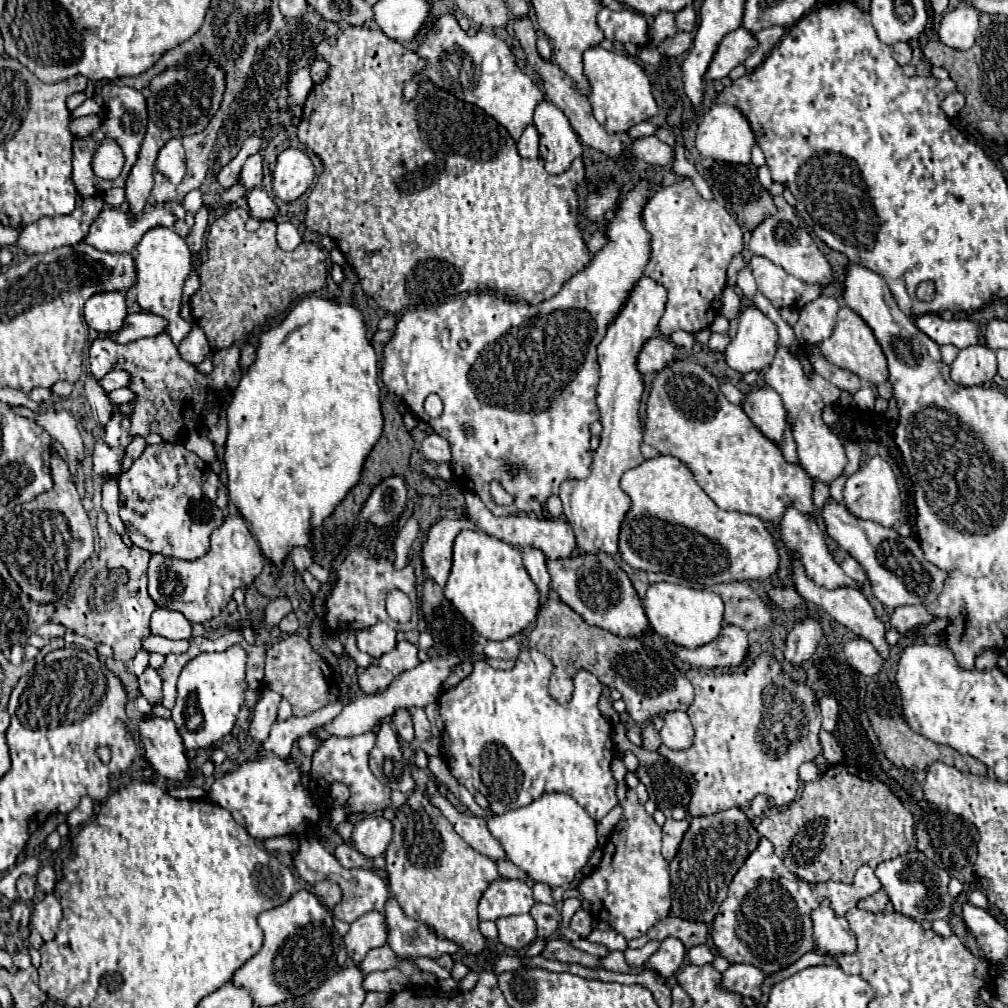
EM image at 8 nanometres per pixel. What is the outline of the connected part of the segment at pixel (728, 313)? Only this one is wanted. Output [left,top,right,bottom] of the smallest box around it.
[722,287,740,319]

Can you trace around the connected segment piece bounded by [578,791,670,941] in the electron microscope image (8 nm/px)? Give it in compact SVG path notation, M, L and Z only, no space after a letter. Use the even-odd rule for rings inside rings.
M628 791L622 819L608 839L598 869L578 885L582 893L580 897L592 903L592 915L600 917L600 913L608 913L602 917L608 917L606 921L628 941L642 937L670 913L668 861L660 853L660 843L662 829L650 815L646 815L644 807L636 801L634 791ZM598 901L602 901L604 911L600 911L600 905L596 907Z

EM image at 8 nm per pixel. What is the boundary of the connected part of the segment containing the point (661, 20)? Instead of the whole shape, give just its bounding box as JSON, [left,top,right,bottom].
[648,11,678,45]

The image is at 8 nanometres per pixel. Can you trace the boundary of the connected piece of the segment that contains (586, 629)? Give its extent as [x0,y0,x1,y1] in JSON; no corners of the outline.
[528,595,694,723]

